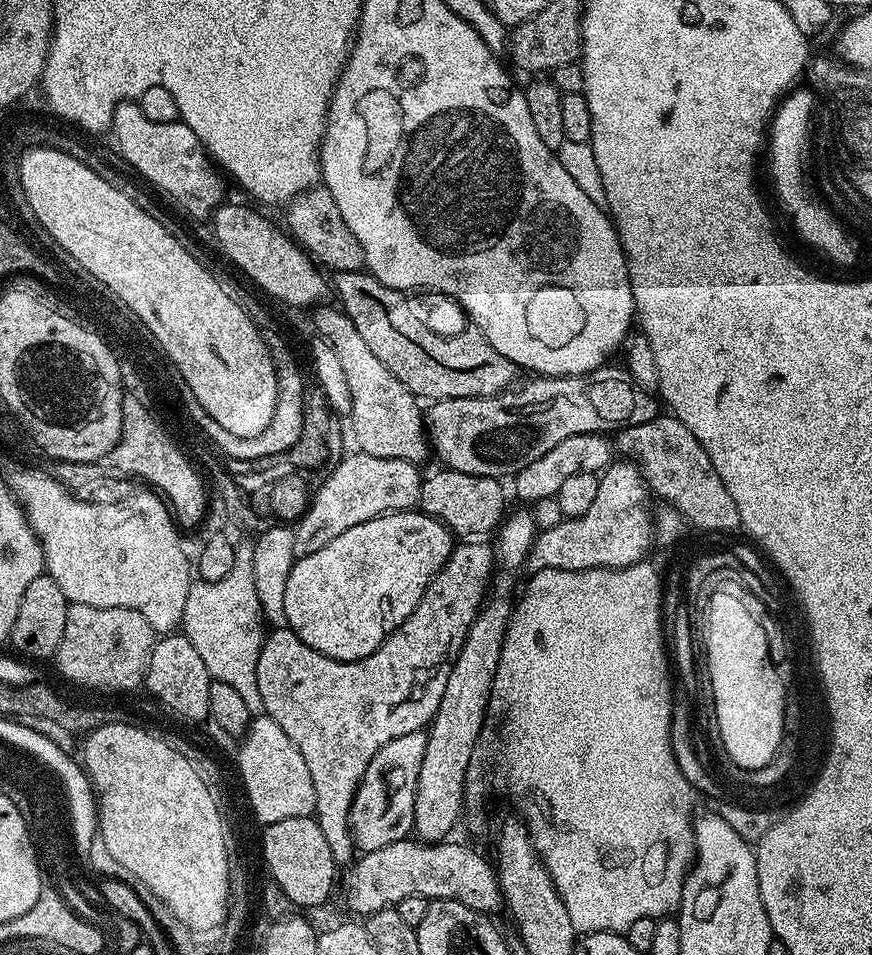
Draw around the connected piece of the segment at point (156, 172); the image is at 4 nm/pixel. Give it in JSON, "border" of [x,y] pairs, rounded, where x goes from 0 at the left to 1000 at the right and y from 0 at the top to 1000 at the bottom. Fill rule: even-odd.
{"border":[[[143,107],[131,115],[126,142],[133,146],[133,155],[139,165],[158,183],[166,184],[181,200],[189,201],[222,229],[237,231],[258,213],[258,185],[250,179],[244,165],[235,159],[234,151],[227,140],[218,136],[218,132],[209,128],[172,128],[172,124],[163,119],[159,108]]]}

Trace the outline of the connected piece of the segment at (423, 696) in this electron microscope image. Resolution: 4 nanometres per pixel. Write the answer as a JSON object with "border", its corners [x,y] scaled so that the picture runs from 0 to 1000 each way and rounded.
{"border":[[[560,568],[524,569],[518,575],[516,584],[507,593],[507,597],[502,597],[500,604],[489,614],[489,618],[484,622],[479,635],[475,635],[470,647],[462,649],[451,662],[444,663],[433,676],[433,681],[429,681],[420,689],[414,691],[384,691],[377,687],[370,687],[365,681],[351,676],[351,672],[346,672],[346,668],[342,668],[342,664],[337,664],[335,659],[329,655],[308,661],[303,667],[303,675],[296,685],[296,723],[300,726],[302,749],[314,752],[314,756],[319,756],[319,760],[323,760],[323,764],[328,764],[333,777],[337,777],[337,781],[342,781],[342,786],[346,790],[346,795],[356,806],[356,815],[360,815],[360,840],[362,841],[360,858],[365,861],[365,865],[369,865],[369,873],[374,877],[374,882],[378,882],[378,894],[383,894],[383,903],[388,907],[403,906],[411,892],[404,876],[401,852],[404,851],[404,841],[408,835],[408,828],[429,794],[429,790],[433,790],[433,785],[438,785],[438,781],[443,781],[443,777],[452,777],[452,773],[461,773],[461,769],[475,769],[490,763],[502,743],[502,735],[507,735],[507,723],[511,723],[511,710],[516,710],[516,702],[530,681],[530,672],[534,672],[537,661],[546,644],[555,636],[557,625],[562,620],[562,613],[567,607],[564,594],[570,594],[571,587],[567,581],[565,571],[555,569]]]}

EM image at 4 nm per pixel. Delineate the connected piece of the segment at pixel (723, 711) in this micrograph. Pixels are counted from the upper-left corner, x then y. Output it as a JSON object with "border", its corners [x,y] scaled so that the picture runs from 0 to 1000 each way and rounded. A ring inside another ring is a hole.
{"border":[[[821,624],[821,632],[817,632],[817,667],[812,671],[814,681],[810,692],[813,710],[817,711],[822,758],[833,790],[851,804],[877,803],[889,794],[898,773],[900,717],[891,696],[876,687],[876,666],[872,666],[872,658],[862,653],[862,645],[858,645],[858,641],[853,641],[839,624]]]}

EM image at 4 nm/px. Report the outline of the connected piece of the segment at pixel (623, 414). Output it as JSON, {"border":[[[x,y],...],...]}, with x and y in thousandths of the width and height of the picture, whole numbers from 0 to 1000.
{"border":[[[694,383],[662,394],[611,393],[610,398],[593,401],[580,410],[550,417],[516,417],[502,419],[489,431],[489,451],[497,474],[505,476],[505,486],[525,492],[530,496],[548,496],[570,501],[591,499],[610,484],[617,484],[622,475],[635,471],[640,463],[658,459],[663,454],[705,454],[711,449],[736,446],[758,435],[753,416],[732,400],[727,400],[714,384]]]}

